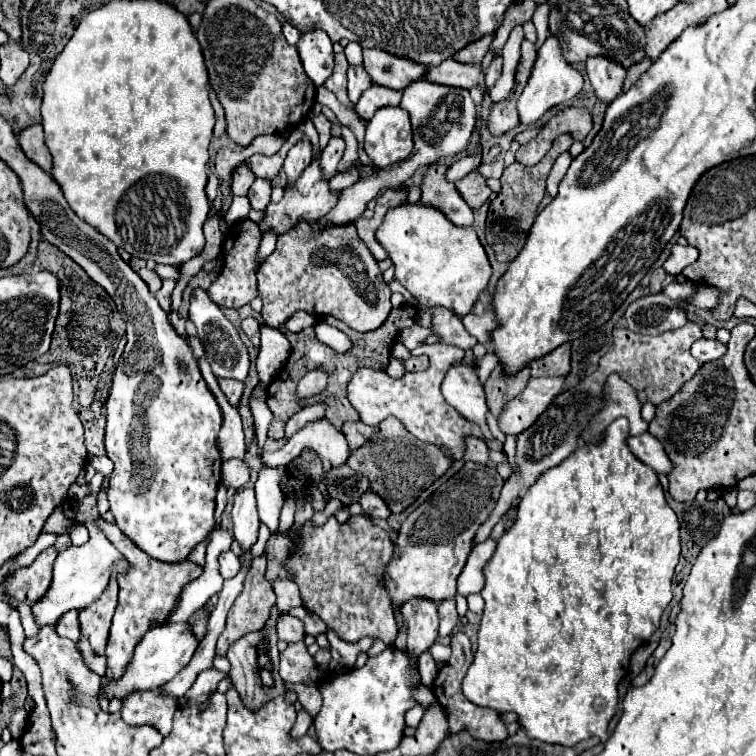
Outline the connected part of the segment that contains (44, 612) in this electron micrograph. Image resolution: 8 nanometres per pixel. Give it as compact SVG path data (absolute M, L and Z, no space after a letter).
M85 522L85 526L89 529L90 540L84 546L70 546L58 552L56 562L54 562L52 584L48 592L32 606L32 614L38 628L46 624L56 624L56 620L68 610L86 608L92 600L96 600L104 592L104 586L108 586L108 578L112 572L124 572L124 568L128 568L120 552L112 548L112 544L108 542L108 538L104 536L104 532L100 530L96 522Z

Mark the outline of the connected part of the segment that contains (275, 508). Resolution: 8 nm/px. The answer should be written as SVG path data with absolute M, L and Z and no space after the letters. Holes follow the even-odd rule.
M268 468L260 470L256 480L256 504L260 520L270 528L272 534L278 531L278 516L284 504L284 494L280 490L280 478L286 476L286 468ZM278 512L278 516L276 516Z

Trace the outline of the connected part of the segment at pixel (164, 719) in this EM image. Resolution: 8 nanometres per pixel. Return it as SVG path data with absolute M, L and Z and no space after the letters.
M162 686L150 690L136 690L122 698L120 716L130 726L148 724L162 736L172 730L172 716L178 708L178 698L168 696Z

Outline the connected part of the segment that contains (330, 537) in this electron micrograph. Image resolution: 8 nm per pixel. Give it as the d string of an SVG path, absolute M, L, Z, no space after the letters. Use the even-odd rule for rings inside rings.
M331 516L321 527L314 527L310 522L306 522L302 526L302 540L298 540L296 546L292 540L288 540L288 536L282 536L282 534L270 536L270 542L266 546L266 556L268 556L266 578L272 582L276 578L288 578L288 572L296 574L294 582L300 588L304 608L318 614L326 622L326 626L338 634L338 638L346 642L358 642L360 638L370 636L370 638L382 640L388 646L394 644L398 626L392 614L388 594L384 592L384 586L380 582L384 568L392 556L392 540L382 528L374 526L370 520L362 516L352 516L346 524L338 524L336 518ZM284 558L286 558L286 570L282 570L280 566Z

